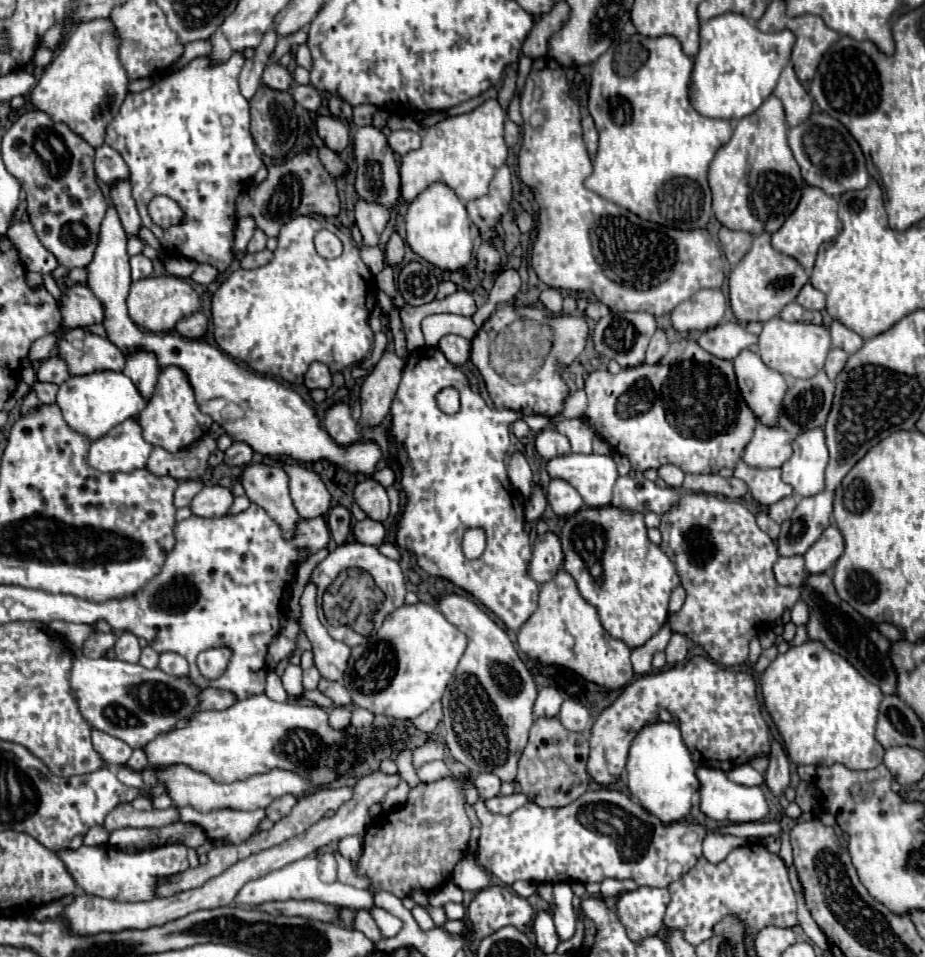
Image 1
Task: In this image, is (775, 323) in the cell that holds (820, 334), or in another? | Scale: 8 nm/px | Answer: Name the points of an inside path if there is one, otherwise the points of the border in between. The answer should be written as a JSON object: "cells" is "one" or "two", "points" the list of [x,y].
{"cells":"one","points":[[814,330],[808,337],[786,347]]}

